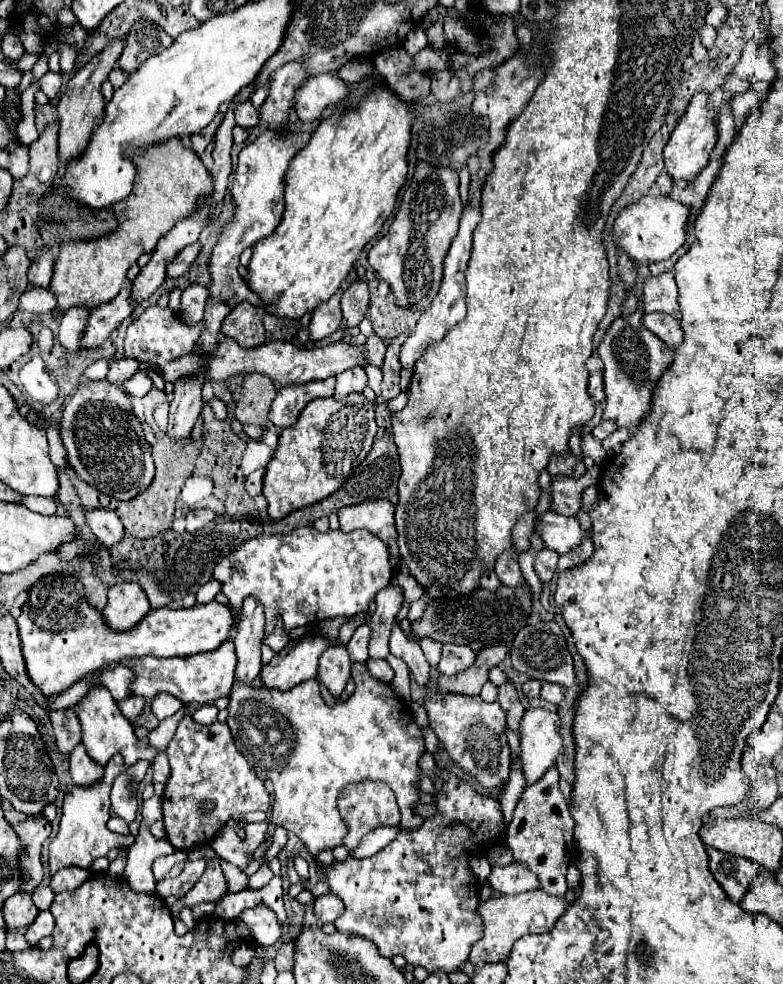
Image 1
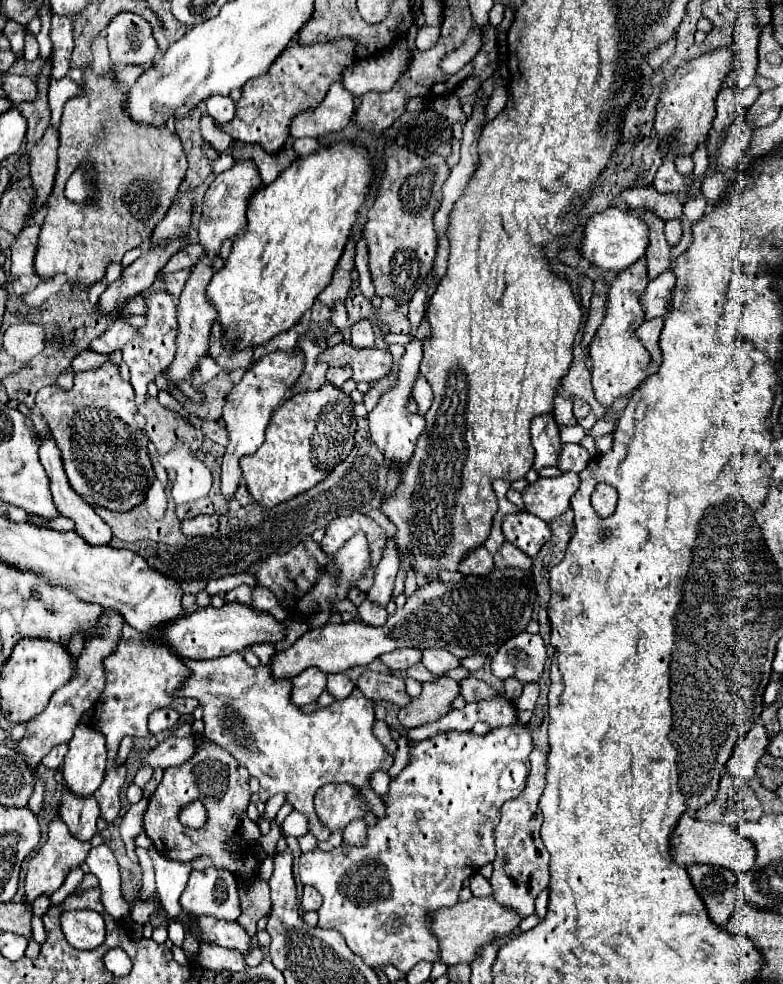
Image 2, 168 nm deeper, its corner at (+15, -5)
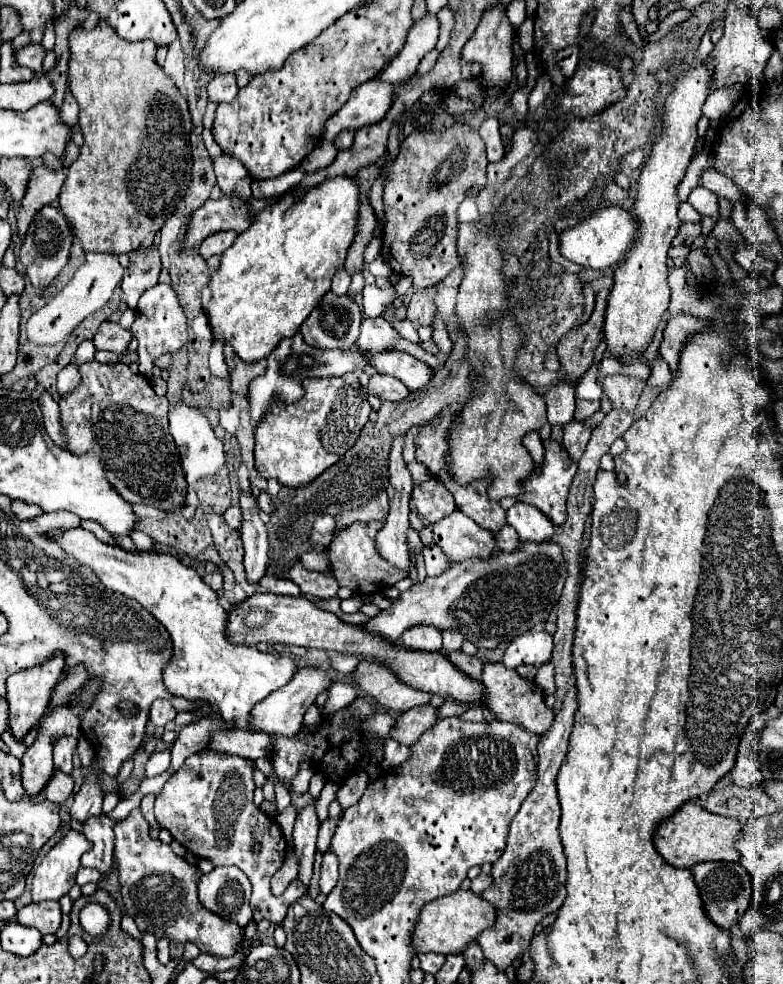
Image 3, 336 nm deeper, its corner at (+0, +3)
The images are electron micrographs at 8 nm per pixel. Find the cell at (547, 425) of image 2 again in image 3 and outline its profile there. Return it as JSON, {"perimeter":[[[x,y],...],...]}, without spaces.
{"perimeter":[[[567,382],[551,384],[545,392],[545,404],[547,404],[547,420],[549,424],[565,426],[573,420],[575,412],[575,386]]]}

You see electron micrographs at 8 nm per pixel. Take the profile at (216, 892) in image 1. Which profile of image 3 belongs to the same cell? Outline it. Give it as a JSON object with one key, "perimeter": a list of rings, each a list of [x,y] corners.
{"perimeter":[[[219,866],[199,880],[199,900],[213,914],[247,926],[253,918],[249,908],[251,882],[235,866]]]}

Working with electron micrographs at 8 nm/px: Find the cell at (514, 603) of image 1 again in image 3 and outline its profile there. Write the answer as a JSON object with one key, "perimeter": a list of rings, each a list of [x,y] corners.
{"perimeter":[[[521,542],[509,554],[497,552],[487,560],[469,558],[449,566],[435,578],[413,584],[387,610],[371,618],[365,628],[399,642],[407,628],[425,622],[439,630],[459,630],[479,648],[497,648],[547,620],[551,606],[561,596],[565,578],[567,562],[563,562],[563,552],[557,542]]]}

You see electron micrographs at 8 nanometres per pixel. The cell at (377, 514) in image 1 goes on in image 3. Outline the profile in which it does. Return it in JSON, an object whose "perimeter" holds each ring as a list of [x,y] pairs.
{"perimeter":[[[355,522],[345,530],[339,530],[329,544],[329,566],[335,580],[341,586],[351,588],[359,594],[379,594],[385,588],[397,584],[407,578],[407,572],[391,566],[377,550],[375,550],[375,534],[381,530],[383,522]]]}

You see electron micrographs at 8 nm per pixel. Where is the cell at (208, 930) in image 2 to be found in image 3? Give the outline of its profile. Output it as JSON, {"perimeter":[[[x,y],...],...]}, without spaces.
{"perimeter":[[[135,808],[115,828],[115,862],[119,864],[119,884],[125,904],[125,914],[133,916],[141,934],[151,932],[157,940],[169,938],[173,944],[193,942],[201,952],[211,956],[233,956],[237,944],[243,940],[243,928],[235,922],[223,920],[201,906],[197,898],[197,884],[201,872],[197,866],[187,866],[183,856],[177,856],[169,844],[149,836],[149,822],[141,810]]]}

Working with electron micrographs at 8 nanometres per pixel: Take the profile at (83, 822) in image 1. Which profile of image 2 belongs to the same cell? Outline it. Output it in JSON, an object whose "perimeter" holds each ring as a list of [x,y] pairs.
{"perimeter":[[[56,816],[56,818],[50,822],[50,826],[48,826],[48,842],[46,842],[46,844],[30,858],[30,862],[28,862],[26,902],[32,904],[32,902],[36,900],[36,896],[56,892],[56,890],[62,886],[62,882],[66,880],[68,872],[74,870],[74,868],[78,868],[78,866],[86,860],[90,848],[92,848],[90,842],[80,842],[80,840],[76,840],[74,834],[68,830],[66,822],[64,822],[60,816]]]}

